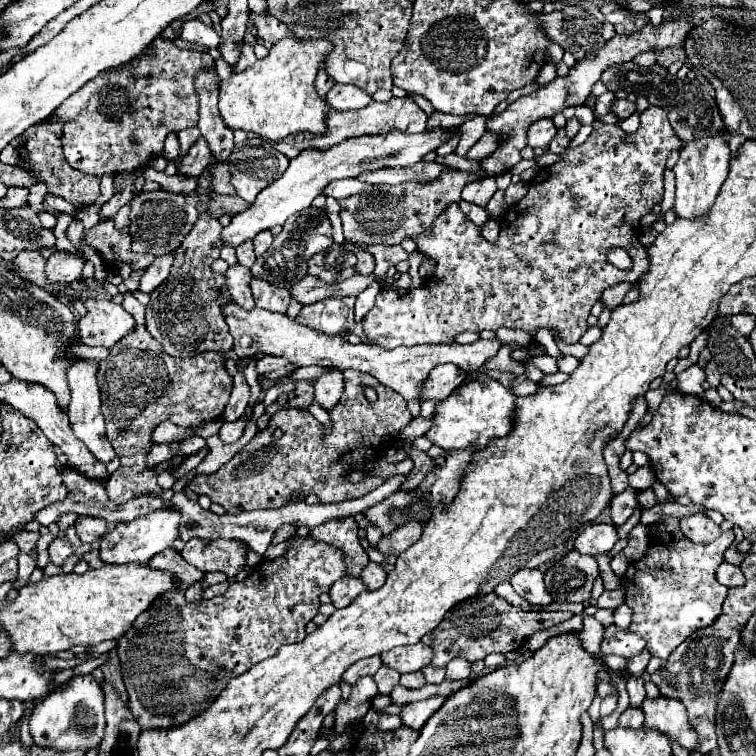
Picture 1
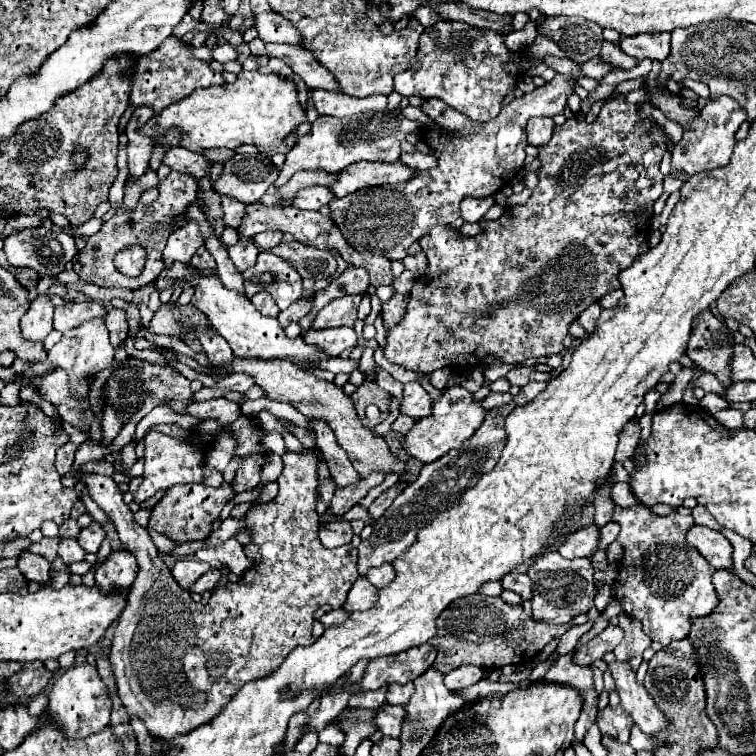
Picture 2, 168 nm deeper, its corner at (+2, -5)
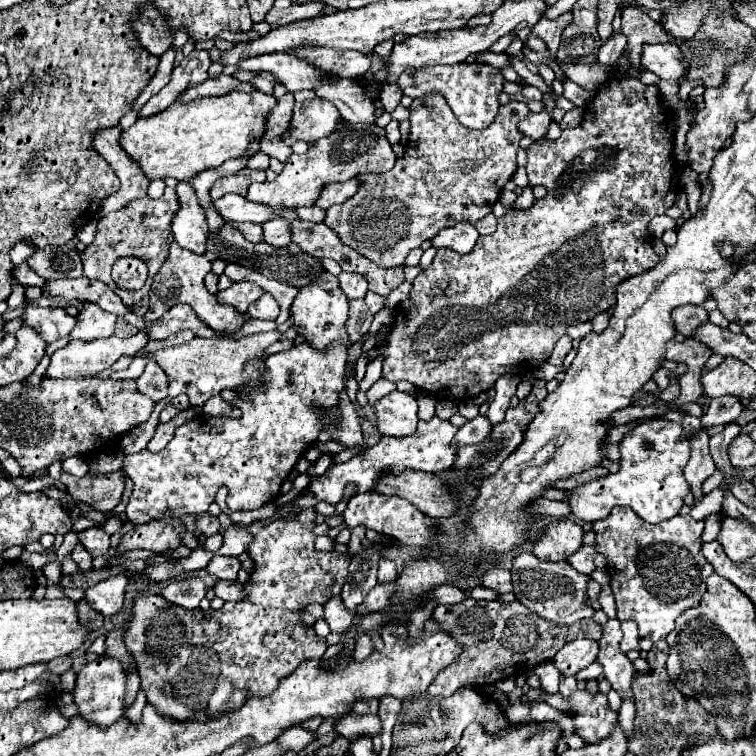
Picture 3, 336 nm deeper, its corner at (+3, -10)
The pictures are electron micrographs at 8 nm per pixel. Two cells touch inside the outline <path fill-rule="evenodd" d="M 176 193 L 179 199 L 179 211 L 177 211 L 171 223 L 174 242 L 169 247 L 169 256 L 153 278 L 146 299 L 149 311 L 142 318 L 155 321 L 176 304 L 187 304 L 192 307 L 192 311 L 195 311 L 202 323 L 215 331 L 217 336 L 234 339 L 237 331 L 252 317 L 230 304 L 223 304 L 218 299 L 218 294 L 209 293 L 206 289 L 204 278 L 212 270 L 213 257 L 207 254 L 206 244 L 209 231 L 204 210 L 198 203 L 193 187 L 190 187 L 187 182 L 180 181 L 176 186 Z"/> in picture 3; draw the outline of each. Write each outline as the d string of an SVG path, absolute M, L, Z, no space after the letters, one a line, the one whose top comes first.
M180 181L176 186L179 199L179 211L175 214L171 229L174 243L197 255L207 253L207 236L209 234L205 214L199 205L193 187Z
M172 242L169 247L169 256L163 262L161 269L155 274L152 285L150 287L146 303L149 306L149 311L143 315L143 319L155 321L160 319L169 308L174 307L178 303L187 304L192 307L192 311L202 323L215 331L217 336L225 339L234 339L245 323L252 317L246 312L241 312L238 308L230 304L223 304L218 299L218 294L209 293L206 289L204 278L212 269L213 257L207 253L197 255L192 251L182 249L177 243Z

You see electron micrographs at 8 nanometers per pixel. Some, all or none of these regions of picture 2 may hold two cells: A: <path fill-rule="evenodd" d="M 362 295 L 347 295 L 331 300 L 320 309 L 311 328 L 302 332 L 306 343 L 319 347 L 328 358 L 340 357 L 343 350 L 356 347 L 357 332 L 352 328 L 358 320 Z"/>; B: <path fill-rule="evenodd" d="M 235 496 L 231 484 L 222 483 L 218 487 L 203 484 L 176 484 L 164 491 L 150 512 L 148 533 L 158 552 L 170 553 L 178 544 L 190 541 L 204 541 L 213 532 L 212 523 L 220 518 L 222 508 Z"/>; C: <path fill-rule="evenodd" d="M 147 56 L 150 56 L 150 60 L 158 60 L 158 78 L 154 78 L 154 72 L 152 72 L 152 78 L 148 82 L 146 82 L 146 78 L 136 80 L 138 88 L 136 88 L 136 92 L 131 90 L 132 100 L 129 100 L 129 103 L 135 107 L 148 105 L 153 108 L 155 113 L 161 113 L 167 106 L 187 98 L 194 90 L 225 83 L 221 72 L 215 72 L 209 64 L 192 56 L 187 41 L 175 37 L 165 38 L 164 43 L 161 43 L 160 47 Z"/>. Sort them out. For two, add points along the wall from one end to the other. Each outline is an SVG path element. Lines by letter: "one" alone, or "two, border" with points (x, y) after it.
A: two, border (351, 328), (348, 325), (343, 325), (312, 329)
B: two, border (148, 529), (155, 529), (178, 543)
C: one

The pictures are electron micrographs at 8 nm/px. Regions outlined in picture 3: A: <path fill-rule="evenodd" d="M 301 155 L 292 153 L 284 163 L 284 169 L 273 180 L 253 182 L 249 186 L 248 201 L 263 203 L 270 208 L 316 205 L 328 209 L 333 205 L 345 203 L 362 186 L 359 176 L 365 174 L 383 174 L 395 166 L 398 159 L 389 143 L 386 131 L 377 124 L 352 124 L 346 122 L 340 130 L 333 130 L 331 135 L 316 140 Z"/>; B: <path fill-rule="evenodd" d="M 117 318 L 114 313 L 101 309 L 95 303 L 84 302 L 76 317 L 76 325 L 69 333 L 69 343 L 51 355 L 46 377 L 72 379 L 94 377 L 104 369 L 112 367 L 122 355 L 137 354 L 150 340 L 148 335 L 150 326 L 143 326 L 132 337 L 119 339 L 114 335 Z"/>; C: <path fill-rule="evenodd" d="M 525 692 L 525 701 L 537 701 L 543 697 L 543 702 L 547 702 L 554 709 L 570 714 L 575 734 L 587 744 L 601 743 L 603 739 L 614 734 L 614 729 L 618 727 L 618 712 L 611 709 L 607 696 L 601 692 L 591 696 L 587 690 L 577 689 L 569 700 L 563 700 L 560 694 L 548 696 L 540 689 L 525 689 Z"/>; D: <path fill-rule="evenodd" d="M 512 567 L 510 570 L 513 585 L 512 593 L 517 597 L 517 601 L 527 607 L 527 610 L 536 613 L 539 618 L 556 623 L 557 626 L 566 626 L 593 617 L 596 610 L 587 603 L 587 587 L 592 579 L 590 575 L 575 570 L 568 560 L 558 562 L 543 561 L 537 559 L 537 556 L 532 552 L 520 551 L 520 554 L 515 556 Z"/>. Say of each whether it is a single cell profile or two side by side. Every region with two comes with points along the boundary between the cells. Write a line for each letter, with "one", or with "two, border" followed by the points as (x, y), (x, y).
A: two, border (357, 178), (351, 176), (345, 181), (330, 183), (318, 196), (315, 204)
B: two, border (113, 333), (111, 336), (94, 340), (74, 339), (69, 342)
C: one
D: one

